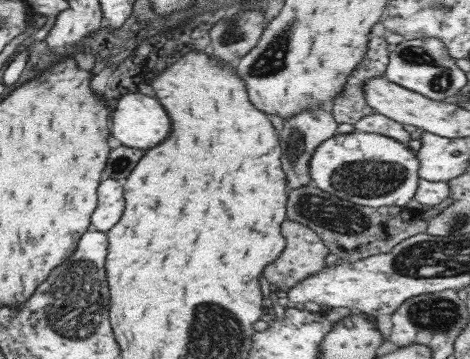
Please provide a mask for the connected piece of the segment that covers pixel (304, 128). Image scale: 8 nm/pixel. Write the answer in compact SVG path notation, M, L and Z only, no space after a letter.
M318 106L316 110L305 108L302 112L296 112L294 116L282 120L282 132L280 132L280 148L282 154L280 155L280 168L284 172L286 178L286 188L294 190L311 183L308 172L308 161L314 148L319 143L328 140L331 136L336 134L337 122L332 118L331 112L325 106Z

